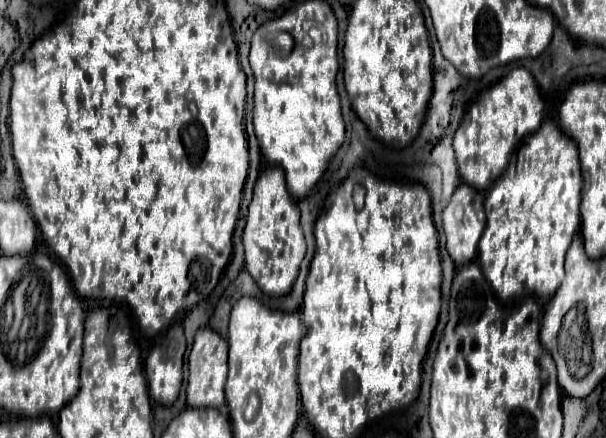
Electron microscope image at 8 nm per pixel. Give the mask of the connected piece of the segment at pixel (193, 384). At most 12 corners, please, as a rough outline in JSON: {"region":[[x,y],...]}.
{"region":[[201,326],[189,354],[187,406],[221,408],[227,340]]}

